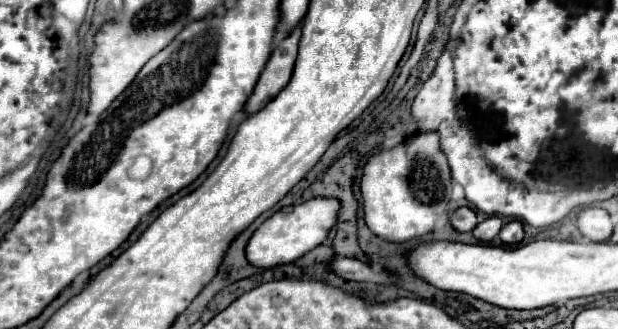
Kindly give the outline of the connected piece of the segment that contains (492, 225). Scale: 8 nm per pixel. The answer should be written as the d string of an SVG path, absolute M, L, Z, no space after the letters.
M487 217L483 223L479 223L479 225L473 229L473 237L475 237L477 241L489 243L489 241L493 241L493 239L499 235L501 227L503 227L503 221L501 221L499 217Z

